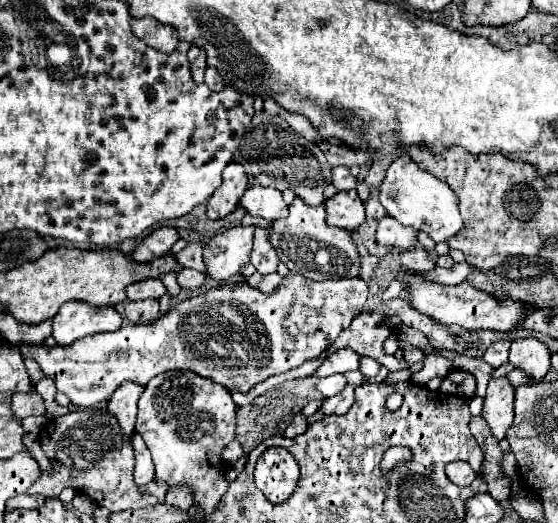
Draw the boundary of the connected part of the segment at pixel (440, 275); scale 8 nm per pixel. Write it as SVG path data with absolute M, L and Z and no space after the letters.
M455 263L451 269L441 269L441 267L435 267L433 271L425 273L423 277L429 279L429 281L435 281L435 283L441 283L441 285L459 285L465 281L465 277L473 271L475 267L471 267L469 263Z

